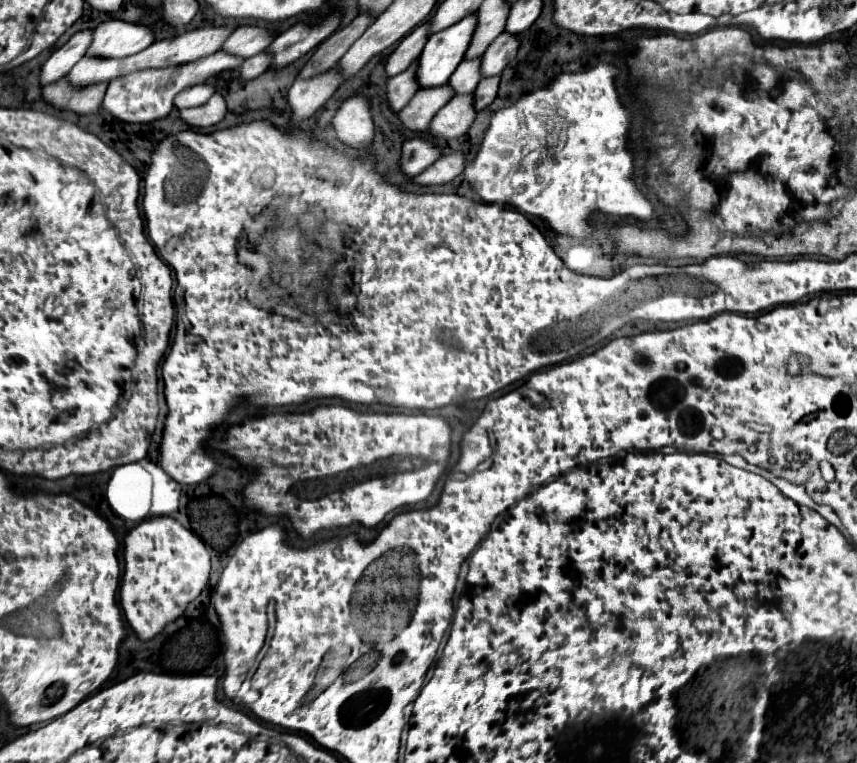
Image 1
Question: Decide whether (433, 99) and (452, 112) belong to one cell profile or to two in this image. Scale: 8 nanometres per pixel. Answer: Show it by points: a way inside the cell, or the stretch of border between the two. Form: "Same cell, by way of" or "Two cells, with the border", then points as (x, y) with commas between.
Two cells, with the border (430, 132), (430, 124), (433, 120), (433, 117), (435, 117), (435, 115), (452, 99), (453, 95)

